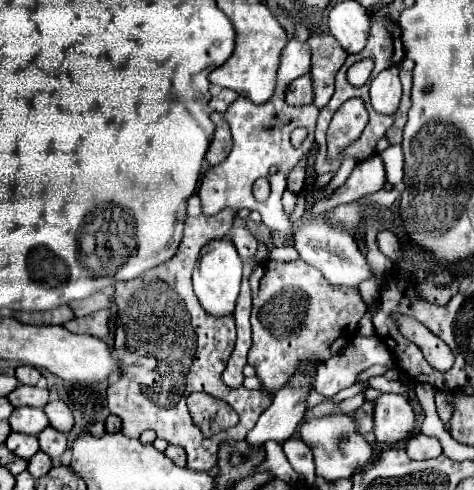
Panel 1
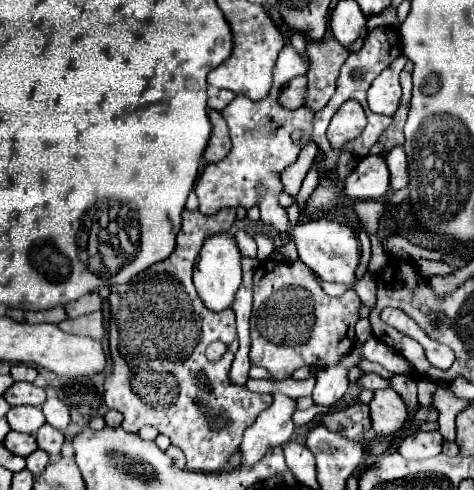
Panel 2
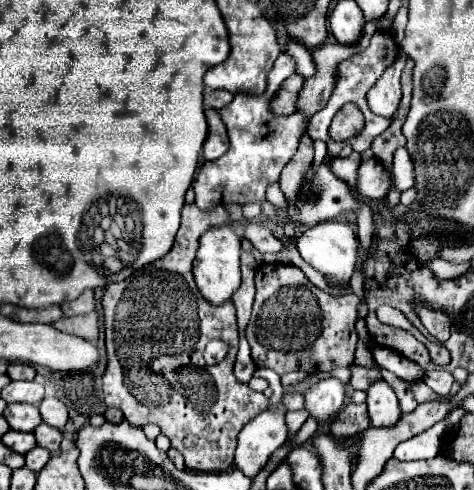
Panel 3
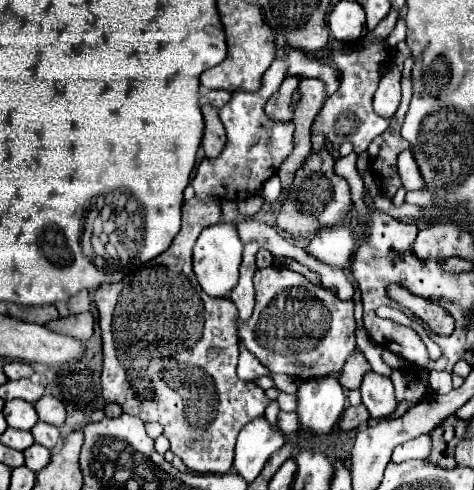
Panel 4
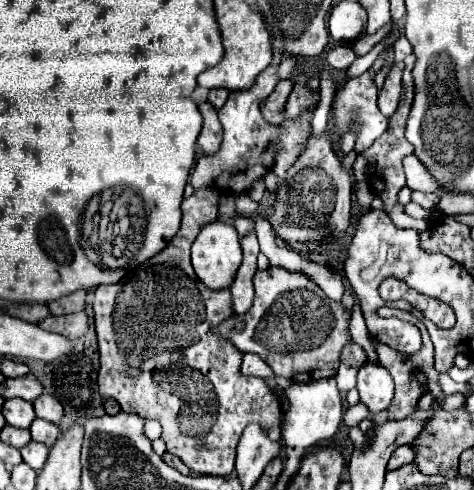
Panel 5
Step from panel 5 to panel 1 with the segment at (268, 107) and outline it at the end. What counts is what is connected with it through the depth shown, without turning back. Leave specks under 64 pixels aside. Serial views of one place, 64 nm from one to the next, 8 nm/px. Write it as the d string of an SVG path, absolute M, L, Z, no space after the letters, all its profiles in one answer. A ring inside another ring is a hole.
M310 74L296 78L286 92L286 102L290 106L304 106L304 104L312 104L312 80Z

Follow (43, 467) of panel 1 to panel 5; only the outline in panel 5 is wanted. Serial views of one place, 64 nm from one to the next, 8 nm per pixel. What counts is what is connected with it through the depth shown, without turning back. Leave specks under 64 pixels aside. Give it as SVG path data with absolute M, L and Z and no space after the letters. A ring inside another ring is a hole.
M30 440L30 442L20 450L20 454L22 454L22 460L24 460L30 468L34 468L34 470L38 472L38 470L46 464L48 448L46 448L44 444L40 444L40 442Z

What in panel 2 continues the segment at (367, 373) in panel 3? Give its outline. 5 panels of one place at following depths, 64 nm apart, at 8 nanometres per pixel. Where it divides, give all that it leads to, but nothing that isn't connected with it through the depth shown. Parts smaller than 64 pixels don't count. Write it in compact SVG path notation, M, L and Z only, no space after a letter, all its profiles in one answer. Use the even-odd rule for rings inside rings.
M372 372L362 374L362 376L356 380L356 384L358 384L360 388L364 388L364 390L378 390L378 388L388 388L388 386L390 386L386 378L382 378L382 376L378 376L378 374L372 374Z

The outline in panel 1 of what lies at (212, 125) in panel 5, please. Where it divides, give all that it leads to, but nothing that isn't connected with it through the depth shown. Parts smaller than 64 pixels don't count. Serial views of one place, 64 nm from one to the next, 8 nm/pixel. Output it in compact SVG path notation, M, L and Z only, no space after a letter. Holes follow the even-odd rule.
M212 112L210 118L216 124L216 132L214 132L214 140L212 140L212 144L210 144L208 152L206 152L206 160L208 160L210 166L216 166L216 164L220 164L230 154L232 136L230 136L230 126L224 120L222 114Z

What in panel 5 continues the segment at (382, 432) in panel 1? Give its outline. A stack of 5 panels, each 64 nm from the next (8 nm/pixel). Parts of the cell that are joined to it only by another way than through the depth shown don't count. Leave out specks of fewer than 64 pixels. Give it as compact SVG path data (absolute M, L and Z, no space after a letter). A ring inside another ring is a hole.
M368 360L360 366L356 380L358 380L356 388L360 392L360 400L370 408L372 414L388 408L394 396L394 380L384 366Z

